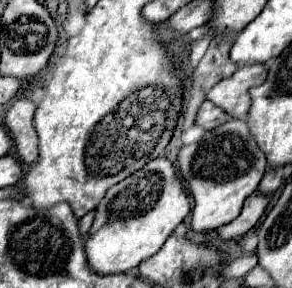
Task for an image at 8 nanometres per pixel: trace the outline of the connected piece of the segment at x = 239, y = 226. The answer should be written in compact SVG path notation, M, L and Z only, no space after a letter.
M255 191L251 197L247 197L247 201L245 201L241 213L239 213L239 217L235 221L223 225L219 229L219 235L223 239L235 239L235 237L245 235L251 227L255 227L255 223L263 215L267 203L269 203L269 195L263 195L263 193Z

